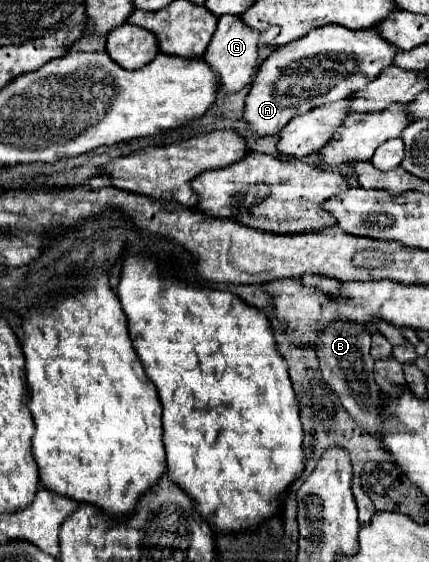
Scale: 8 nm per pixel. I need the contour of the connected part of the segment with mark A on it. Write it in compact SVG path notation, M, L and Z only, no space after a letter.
M341 25L313 29L301 39L277 47L263 61L247 95L243 119L259 137L279 133L295 115L345 99L369 85L385 67L393 65L397 53L399 49L387 43L377 27L365 31L353 31Z

